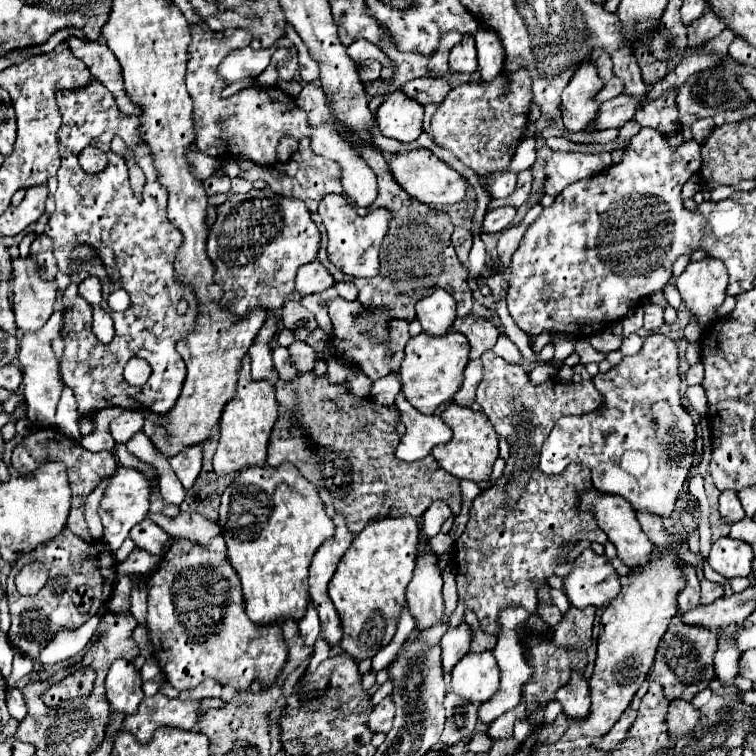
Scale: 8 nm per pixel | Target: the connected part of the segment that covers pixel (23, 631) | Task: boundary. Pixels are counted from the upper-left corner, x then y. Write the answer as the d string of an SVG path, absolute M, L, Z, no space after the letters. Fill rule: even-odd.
M62 530L62 534L50 542L44 542L42 546L34 548L30 554L24 554L14 566L12 572L8 576L8 602L10 602L10 616L12 616L12 626L10 626L10 642L30 654L34 658L34 654L38 654L38 650L42 650L42 646L46 646L46 642L50 642L50 636L54 636L58 630L62 628L78 628L80 624L84 624L98 606L102 606L102 600L96 598L92 602L92 608L88 614L80 614L76 604L72 602L72 594L78 590L78 586L90 584L90 582L116 582L116 558L112 554L112 550L102 542L102 540L94 540L94 542L86 542L82 538L78 538L76 534L72 534L70 530ZM32 562L44 562L44 566L50 572L48 584L36 594L36 596L22 596L16 586L14 586L14 576L18 574L18 570Z

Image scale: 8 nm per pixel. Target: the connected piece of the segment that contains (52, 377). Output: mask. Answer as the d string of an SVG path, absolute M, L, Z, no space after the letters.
M54 312L40 330L26 332L20 340L18 360L22 364L22 374L24 374L22 384L24 384L24 396L26 396L27 418L34 427L50 426L55 423L56 404L62 390L62 378L58 370L58 358L54 356L54 350L50 344L54 338L60 336L60 324L62 324L62 312Z

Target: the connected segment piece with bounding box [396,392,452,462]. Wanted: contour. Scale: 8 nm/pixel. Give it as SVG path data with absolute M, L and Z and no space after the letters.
M400 392L396 396L396 408L400 412L400 420L406 424L406 434L400 440L396 450L398 460L414 462L422 460L432 452L434 446L446 444L452 440L452 430L442 422L440 416L426 416L418 412Z

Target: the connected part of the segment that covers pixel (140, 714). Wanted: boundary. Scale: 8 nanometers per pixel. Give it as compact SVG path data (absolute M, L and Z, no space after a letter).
M158 692L152 698L144 698L136 714L124 718L122 730L128 730L138 738L138 742L148 744L152 732L158 726L172 726L182 730L192 730L200 720L200 700L180 700L166 698Z

